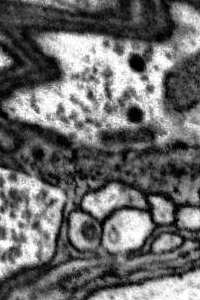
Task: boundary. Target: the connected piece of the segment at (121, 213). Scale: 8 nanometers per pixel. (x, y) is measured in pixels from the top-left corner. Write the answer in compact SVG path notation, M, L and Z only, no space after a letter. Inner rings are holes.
M120 208L104 220L102 246L114 256L128 256L138 252L156 224L148 210Z

